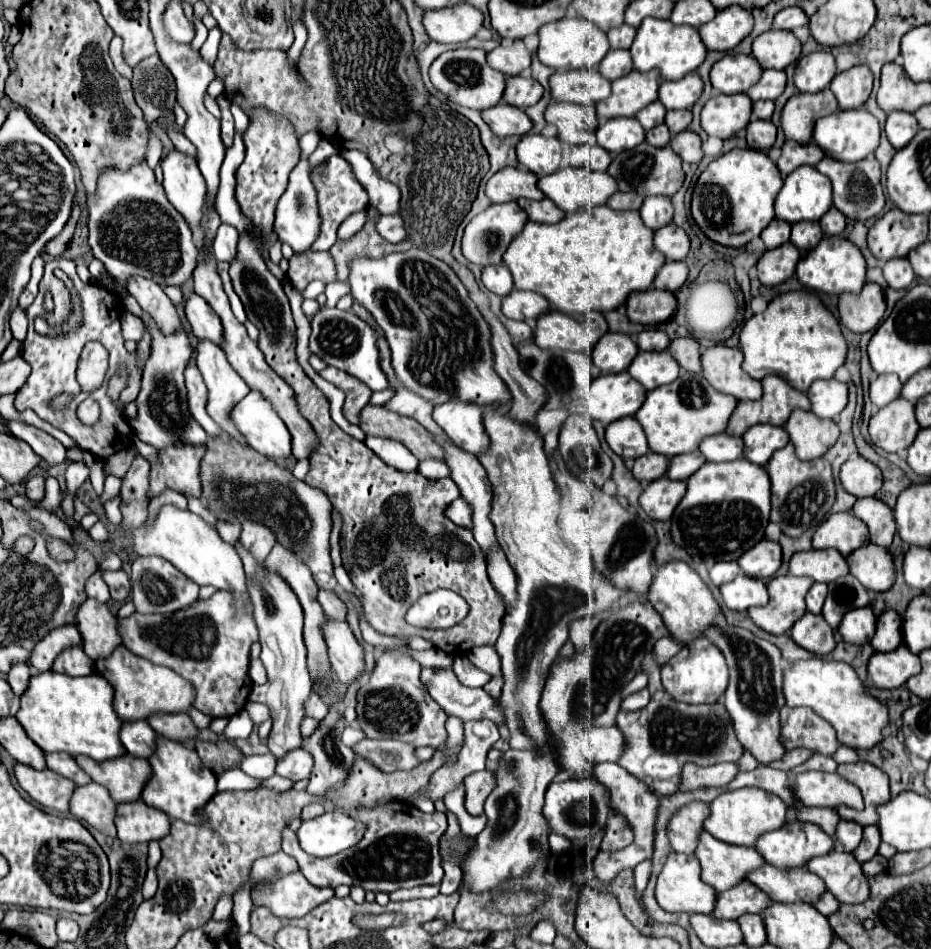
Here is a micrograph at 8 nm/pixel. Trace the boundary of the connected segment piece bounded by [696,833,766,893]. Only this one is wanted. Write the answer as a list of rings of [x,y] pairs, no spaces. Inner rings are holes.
[[[702,833],[700,837],[696,859],[702,865],[702,881],[712,885],[718,893],[740,885],[752,869],[766,863],[754,847],[728,845],[724,841],[716,841],[708,833]]]

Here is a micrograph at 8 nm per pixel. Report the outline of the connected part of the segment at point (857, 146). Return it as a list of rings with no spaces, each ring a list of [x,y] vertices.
[[[864,109],[836,111],[836,113],[820,117],[820,121],[816,121],[814,141],[820,145],[820,149],[824,149],[824,153],[830,153],[828,157],[832,157],[832,159],[848,161],[848,163],[862,161],[870,153],[874,153],[876,147],[878,147],[878,141],[880,141],[878,119],[872,113],[864,111]]]

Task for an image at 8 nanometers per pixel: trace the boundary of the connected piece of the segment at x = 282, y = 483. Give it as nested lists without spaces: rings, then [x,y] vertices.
[[[210,439],[202,465],[202,493],[202,503],[216,515],[216,519],[232,523],[252,519],[268,525],[276,533],[278,543],[294,551],[308,565],[320,589],[334,589],[336,579],[332,573],[328,545],[332,505],[320,489],[298,481],[290,471],[278,467],[272,459],[236,445],[232,439],[228,445],[220,445],[220,441]]]

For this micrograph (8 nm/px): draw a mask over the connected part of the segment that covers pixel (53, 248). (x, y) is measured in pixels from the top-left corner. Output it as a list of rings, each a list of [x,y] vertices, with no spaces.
[[[74,203],[74,205],[72,205],[70,219],[68,219],[68,223],[64,225],[64,229],[62,229],[54,239],[50,239],[50,241],[48,241],[48,245],[46,245],[46,253],[48,253],[48,255],[58,257],[60,253],[64,253],[64,249],[66,249],[68,241],[72,239],[72,233],[74,233],[74,227],[76,227],[78,217],[80,217],[80,209],[78,209],[78,205]]]

